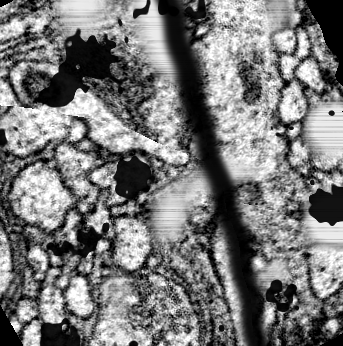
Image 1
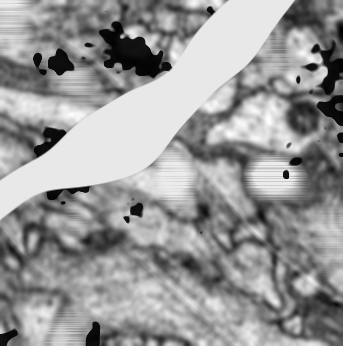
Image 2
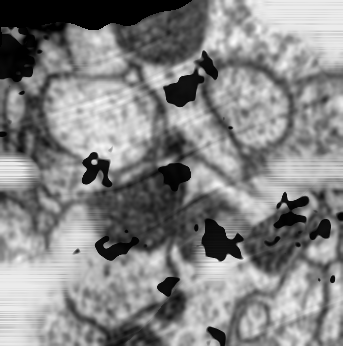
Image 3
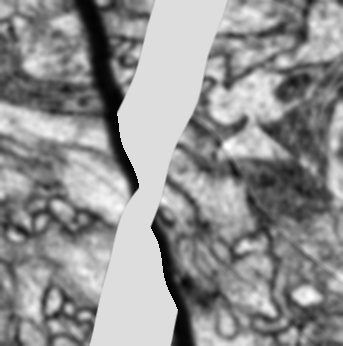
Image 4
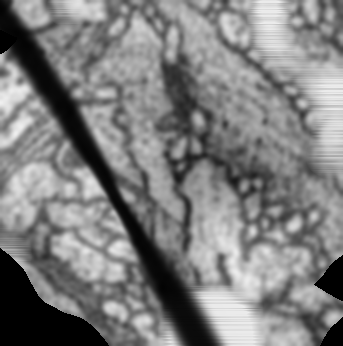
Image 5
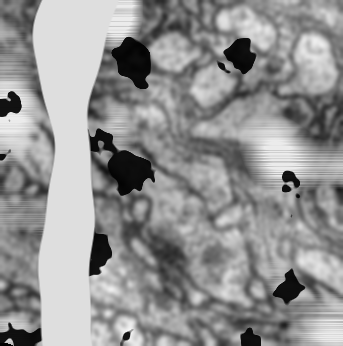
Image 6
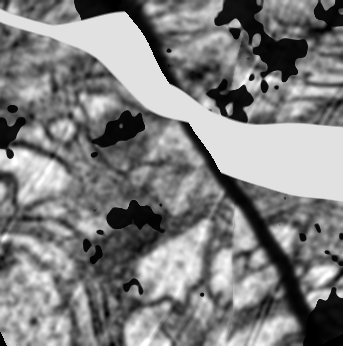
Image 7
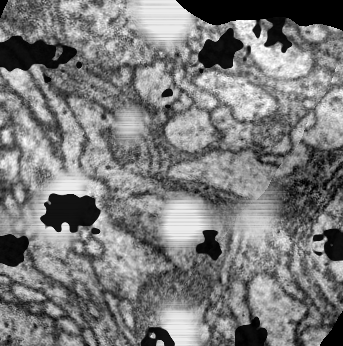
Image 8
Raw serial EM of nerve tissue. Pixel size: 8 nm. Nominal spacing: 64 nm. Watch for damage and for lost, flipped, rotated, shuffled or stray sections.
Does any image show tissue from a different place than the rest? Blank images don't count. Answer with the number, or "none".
3

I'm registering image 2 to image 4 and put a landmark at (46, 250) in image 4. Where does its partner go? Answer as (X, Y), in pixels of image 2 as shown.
(46, 280)

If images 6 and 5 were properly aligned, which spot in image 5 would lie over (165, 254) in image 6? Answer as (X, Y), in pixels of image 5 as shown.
(176, 92)

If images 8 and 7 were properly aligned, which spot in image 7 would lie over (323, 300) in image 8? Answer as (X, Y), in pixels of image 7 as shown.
(9, 229)

